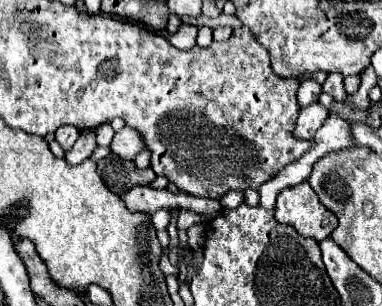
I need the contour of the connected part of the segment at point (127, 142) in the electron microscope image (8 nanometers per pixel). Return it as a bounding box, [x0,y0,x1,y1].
[110,128,144,160]

